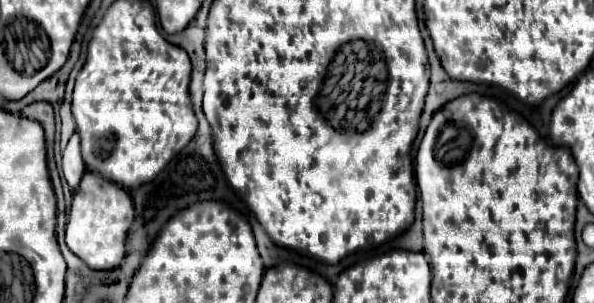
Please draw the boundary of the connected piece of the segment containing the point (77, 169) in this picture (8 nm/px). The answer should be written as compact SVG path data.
M74 133L70 137L66 149L62 151L62 173L64 173L64 179L68 181L68 185L72 189L76 189L84 171L86 171L86 167L80 157L80 137L78 137L78 133Z

